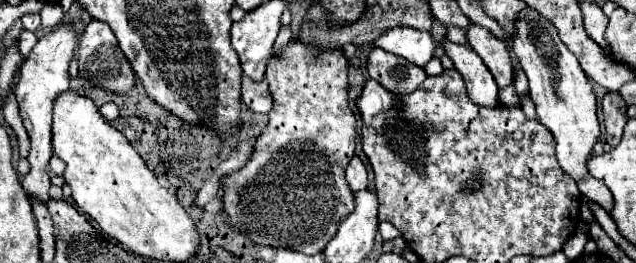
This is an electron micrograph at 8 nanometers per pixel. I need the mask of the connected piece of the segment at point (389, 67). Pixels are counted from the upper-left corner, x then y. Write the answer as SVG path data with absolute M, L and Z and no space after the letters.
M373 48L367 62L367 72L373 80L395 94L409 94L421 86L427 78L425 70L411 64L409 60L389 54L381 48Z

